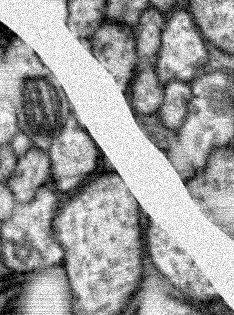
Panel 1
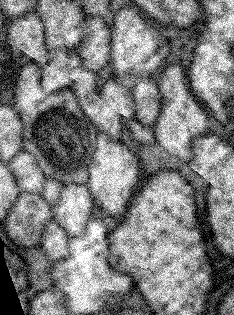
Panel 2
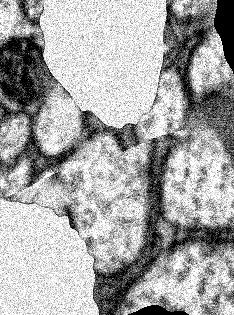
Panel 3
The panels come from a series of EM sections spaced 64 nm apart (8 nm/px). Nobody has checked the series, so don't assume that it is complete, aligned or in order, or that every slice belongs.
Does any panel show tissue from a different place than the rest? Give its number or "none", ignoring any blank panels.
none

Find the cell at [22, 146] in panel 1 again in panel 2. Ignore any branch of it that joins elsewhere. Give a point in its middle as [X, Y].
[51, 192]

